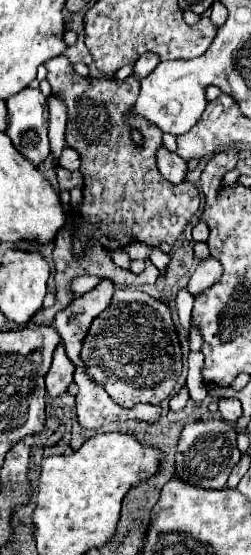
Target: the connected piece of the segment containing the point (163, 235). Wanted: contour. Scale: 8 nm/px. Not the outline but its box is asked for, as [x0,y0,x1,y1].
[46,56,200,254]

